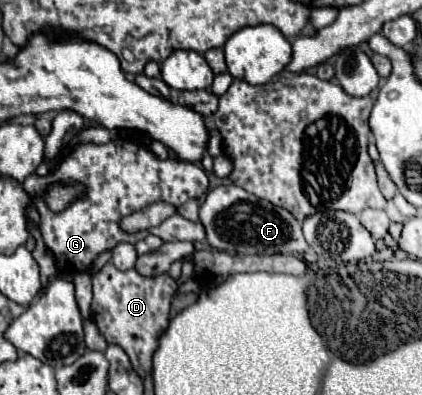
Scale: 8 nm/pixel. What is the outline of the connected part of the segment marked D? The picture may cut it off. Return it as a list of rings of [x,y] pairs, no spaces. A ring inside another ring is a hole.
[[[112,262],[92,274],[92,316],[108,344],[118,344],[130,356],[132,366],[144,378],[152,370],[152,356],[158,348],[158,338],[170,322],[170,300],[178,284],[168,274],[154,278],[140,276],[136,270],[120,272]]]

